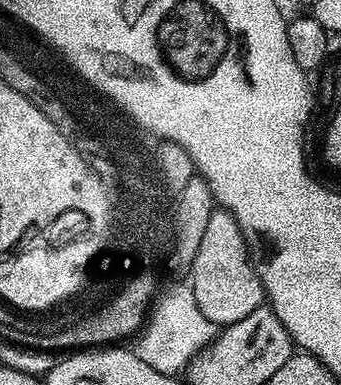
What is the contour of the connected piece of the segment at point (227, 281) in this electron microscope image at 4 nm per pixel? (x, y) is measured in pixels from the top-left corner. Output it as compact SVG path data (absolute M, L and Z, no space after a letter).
M214 209L211 213L199 249L192 255L191 269L195 305L199 305L203 317L207 317L214 328L224 329L235 321L243 321L243 317L255 313L255 309L266 302L265 290L257 276L257 268L245 243L241 226L224 209Z

